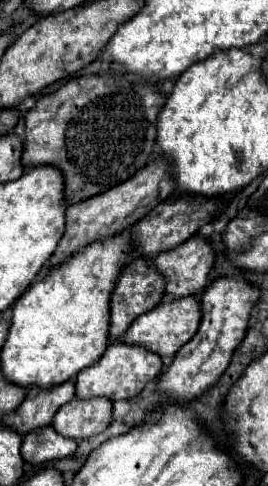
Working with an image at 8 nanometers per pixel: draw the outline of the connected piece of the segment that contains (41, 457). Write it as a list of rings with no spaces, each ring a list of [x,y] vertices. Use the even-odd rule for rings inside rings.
[[[42,426],[24,436],[22,456],[30,464],[46,464],[74,454],[76,446],[78,444],[72,438],[58,436],[52,426]]]

